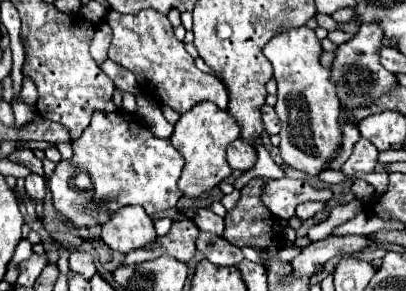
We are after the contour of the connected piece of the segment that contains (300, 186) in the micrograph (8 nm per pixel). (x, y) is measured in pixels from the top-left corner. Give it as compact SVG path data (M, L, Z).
M280 178L280 180L264 180L262 186L262 204L276 216L290 220L294 216L294 210L298 204L308 200L330 200L332 190L322 188L314 190L306 180L292 180L292 178Z

